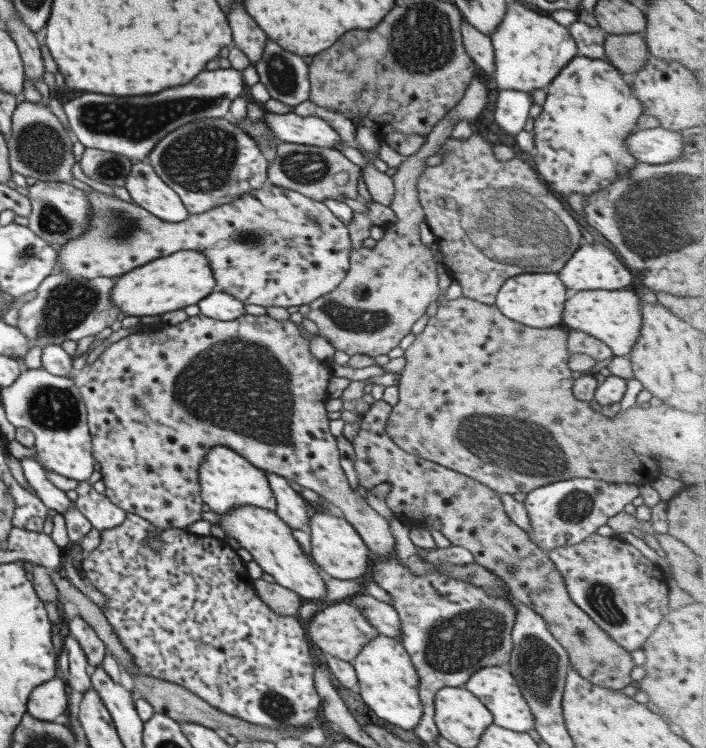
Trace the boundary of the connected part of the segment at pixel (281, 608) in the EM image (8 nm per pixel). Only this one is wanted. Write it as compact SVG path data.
M253 579L253 591L273 612L281 616L296 616L297 609L303 602L295 592L269 583L262 579Z

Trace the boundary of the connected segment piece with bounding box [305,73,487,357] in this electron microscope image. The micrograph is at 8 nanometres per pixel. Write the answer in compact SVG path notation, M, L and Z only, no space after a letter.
M474 75L458 103L426 134L423 145L412 155L403 158L397 171L390 176L394 195L388 207L395 213L396 219L383 226L383 237L375 241L373 248L352 248L348 269L341 282L331 292L308 304L305 318L315 324L316 335L322 337L335 351L342 351L349 356L386 355L410 333L411 327L423 316L427 306L436 302L440 296L436 262L429 247L421 244L419 236L419 222L423 220L424 212L418 201L416 182L425 166L424 159L437 154L442 142L449 138L454 124L459 119L477 118L485 107L484 82L477 76L480 75Z

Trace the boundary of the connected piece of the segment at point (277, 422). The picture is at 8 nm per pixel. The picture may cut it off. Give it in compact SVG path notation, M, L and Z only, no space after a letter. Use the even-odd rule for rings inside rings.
M199 313L197 316L191 318L187 317L179 324L173 326L167 325L161 330L149 332L146 334L132 333L128 336L113 342L111 346L107 346L100 357L94 362L85 364L80 370L73 372L70 379L73 380L76 390L81 396L81 402L85 406L87 426L89 429L91 439L91 456L93 460L97 460L101 464L99 472L100 478L104 482L103 494L115 506L121 508L126 513L133 513L149 523L155 525L157 530L165 530L166 528L180 528L185 529L191 523L201 519L201 504L200 486L198 483L198 463L201 462L203 455L207 454L211 448L225 447L239 456L242 456L248 463L251 463L258 469L263 471L275 473L277 476L282 476L288 482L296 482L303 488L313 490L323 500L333 504L335 508L341 510L343 518L355 529L363 544L370 550L373 557L381 558L388 556L389 552L393 552L394 538L392 537L388 520L381 517L373 508L369 507L365 499L361 497L357 491L351 489L347 483L345 473L339 467L339 454L335 442L335 437L329 433L327 427L327 416L325 415L325 402L327 400L328 392L326 391L327 383L331 374L329 372L326 362L317 360L311 352L309 352L309 341L301 336L301 330L297 328L289 319L284 322L277 322L269 316L250 316L250 314L243 313L243 316L235 318L234 320L219 321L203 316ZM117 468L129 468L131 470L131 480L137 478L137 484L141 486L139 490L133 490L133 496L137 502L127 502L127 496L131 496L127 492L127 474L129 472L117 472Z

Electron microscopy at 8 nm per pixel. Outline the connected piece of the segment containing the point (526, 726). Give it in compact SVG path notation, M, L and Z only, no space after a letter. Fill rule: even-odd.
M490 666L476 670L463 686L492 714L492 723L513 732L524 732L534 728L533 715L521 696L515 679L506 667Z

